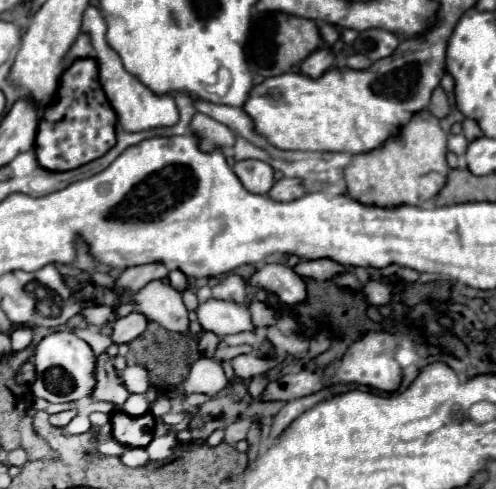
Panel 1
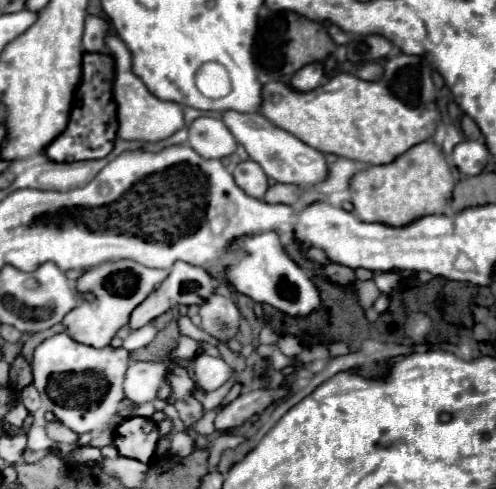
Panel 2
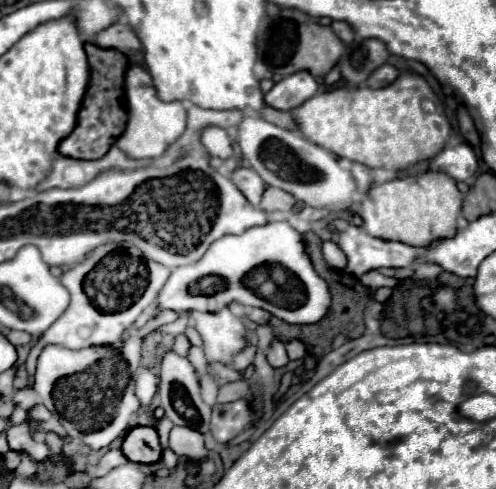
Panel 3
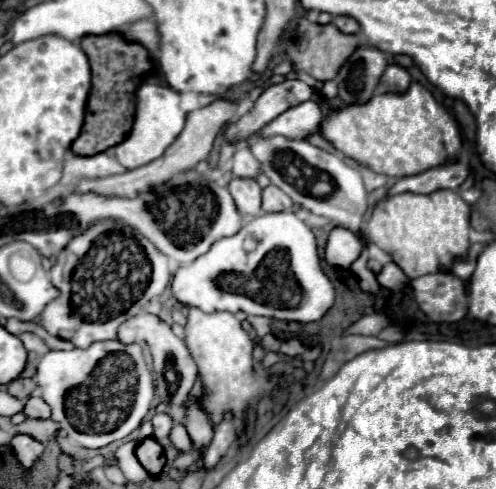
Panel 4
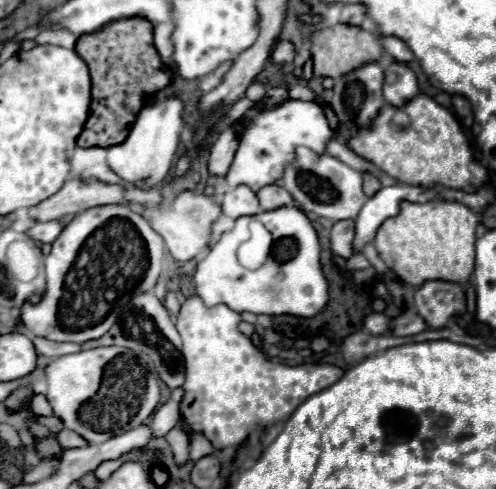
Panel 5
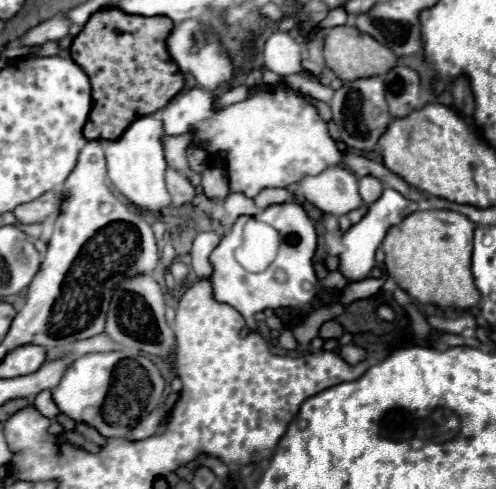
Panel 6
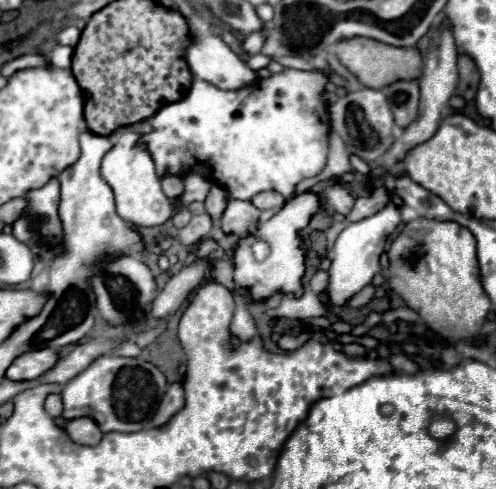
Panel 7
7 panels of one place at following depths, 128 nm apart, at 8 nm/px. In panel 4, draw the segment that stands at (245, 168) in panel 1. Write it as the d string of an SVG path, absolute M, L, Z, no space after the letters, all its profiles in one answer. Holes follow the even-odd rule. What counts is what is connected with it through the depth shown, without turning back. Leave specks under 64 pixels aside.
M232 180L228 190L236 202L236 208L244 216L254 216L260 212L260 194L262 188L256 180Z

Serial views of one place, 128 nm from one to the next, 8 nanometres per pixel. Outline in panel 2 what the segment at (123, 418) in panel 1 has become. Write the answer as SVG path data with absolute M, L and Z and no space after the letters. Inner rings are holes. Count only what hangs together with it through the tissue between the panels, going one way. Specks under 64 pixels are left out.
M136 416L136 418L130 418L130 420L122 422L116 428L114 444L116 444L118 452L120 452L120 456L134 458L134 460L140 460L144 464L152 462L160 434L158 434L158 430L152 430L150 434L146 434L142 430L142 426L146 422L148 422L146 418Z

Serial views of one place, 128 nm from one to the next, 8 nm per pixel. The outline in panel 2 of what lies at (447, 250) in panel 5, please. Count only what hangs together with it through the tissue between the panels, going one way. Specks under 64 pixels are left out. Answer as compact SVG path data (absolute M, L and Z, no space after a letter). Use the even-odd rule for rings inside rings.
M428 140L404 152L392 164L372 166L368 170L358 172L352 178L350 192L354 214L362 222L380 222L394 228L402 228L428 214L444 214L446 206L452 200L454 186L456 182L450 164L446 162L442 150Z

